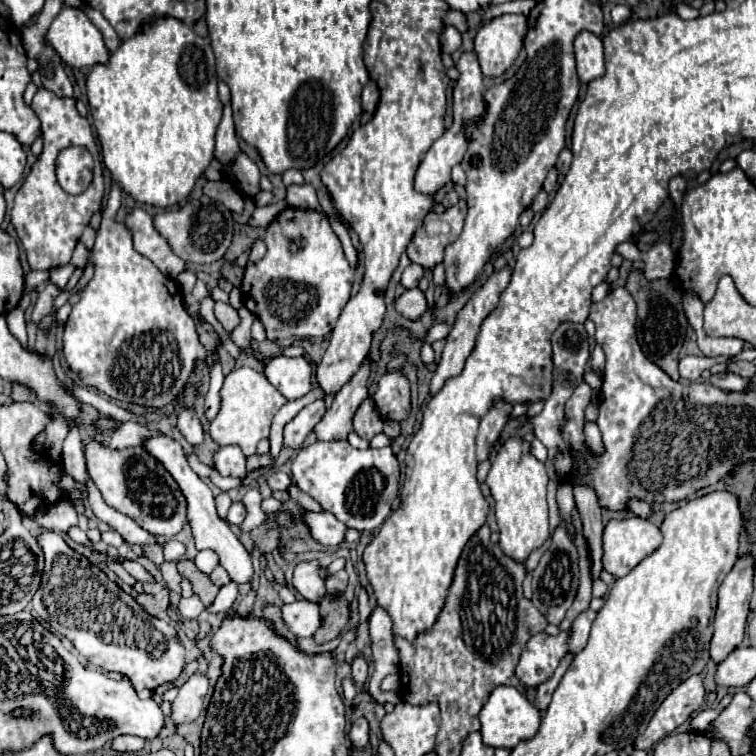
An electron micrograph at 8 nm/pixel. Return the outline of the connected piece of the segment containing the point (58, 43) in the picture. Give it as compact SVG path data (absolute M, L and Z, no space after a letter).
M64 7L52 21L46 41L70 67L92 67L108 61L102 33L90 23L84 11Z

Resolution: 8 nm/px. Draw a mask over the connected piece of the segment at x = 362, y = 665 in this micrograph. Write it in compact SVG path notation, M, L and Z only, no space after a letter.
M356 657L356 659L354 659L354 663L352 663L352 677L354 677L354 681L356 681L358 685L362 685L362 683L366 681L368 669L369 664L366 663L364 657Z

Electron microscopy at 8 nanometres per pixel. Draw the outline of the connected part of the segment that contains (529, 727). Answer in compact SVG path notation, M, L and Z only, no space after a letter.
M496 687L488 701L484 703L480 715L480 733L482 733L482 741L494 749L498 747L506 747L506 749L512 749L516 747L520 741L524 739L530 739L536 735L538 727L540 727L540 711L516 689L516 687Z

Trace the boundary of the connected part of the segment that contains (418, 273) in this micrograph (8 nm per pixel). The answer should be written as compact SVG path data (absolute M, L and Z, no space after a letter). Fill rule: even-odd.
M408 265L406 269L404 269L404 273L402 273L402 285L404 285L404 289L412 289L412 287L418 287L418 281L422 279L422 275L424 275L424 269L420 267L420 265Z

